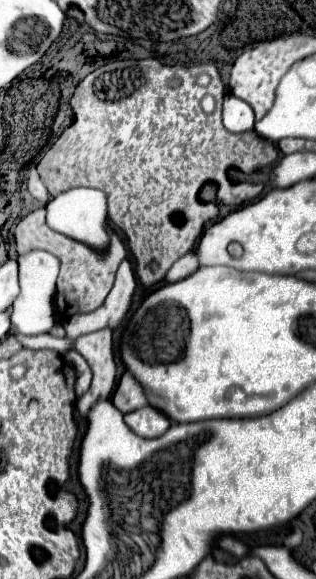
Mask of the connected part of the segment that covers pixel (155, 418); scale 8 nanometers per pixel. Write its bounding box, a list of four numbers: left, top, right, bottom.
[125,406,171,438]

